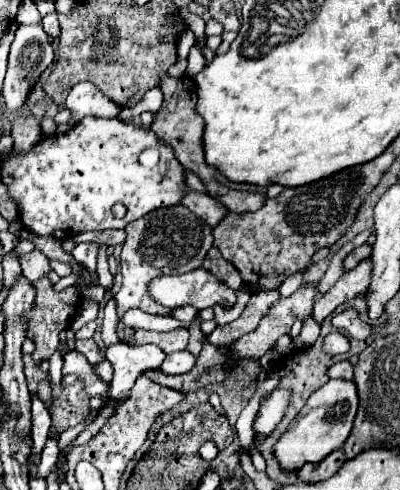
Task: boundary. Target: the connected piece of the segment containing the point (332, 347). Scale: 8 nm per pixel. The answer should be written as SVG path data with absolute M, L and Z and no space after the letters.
M339 332L329 334L324 340L324 350L332 354L343 354L350 348L349 338Z

